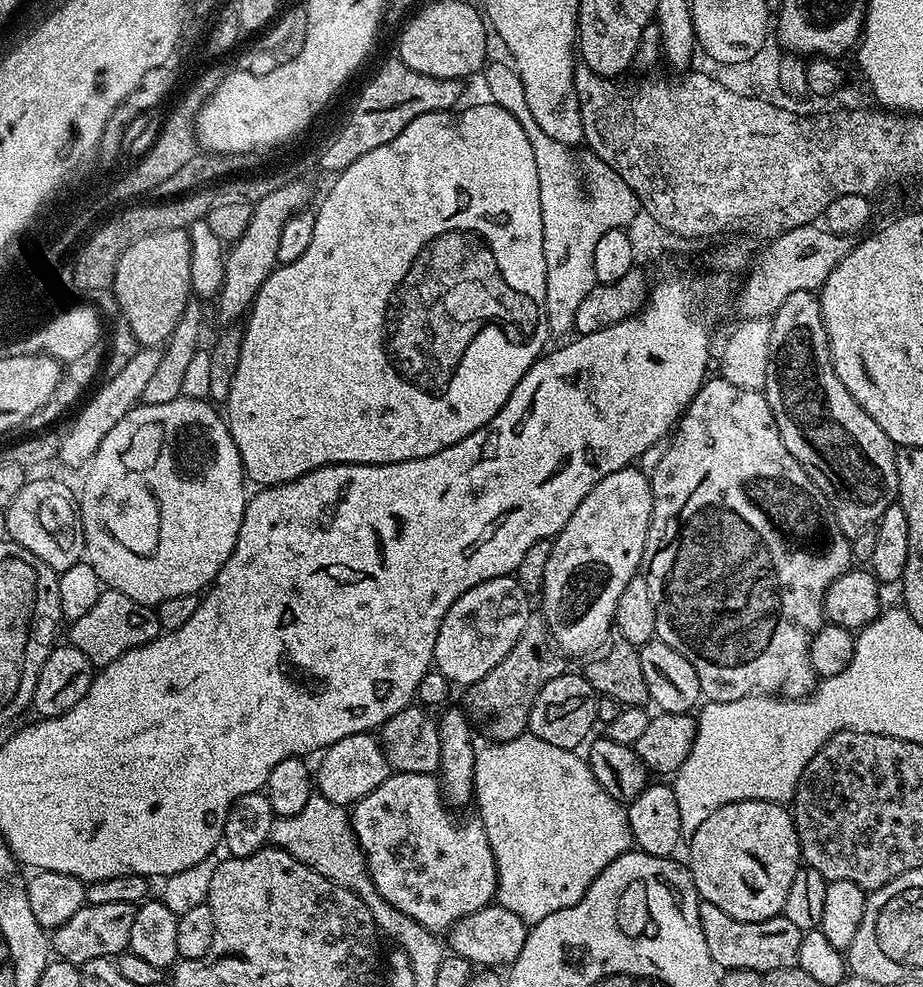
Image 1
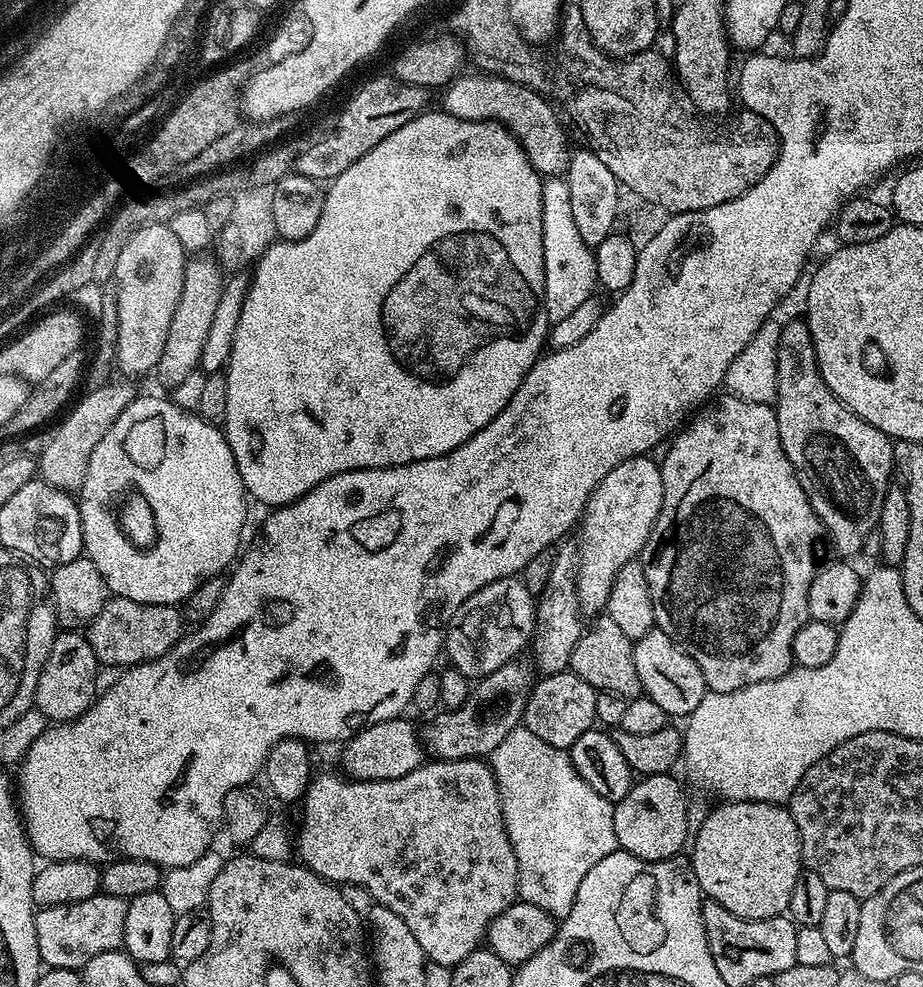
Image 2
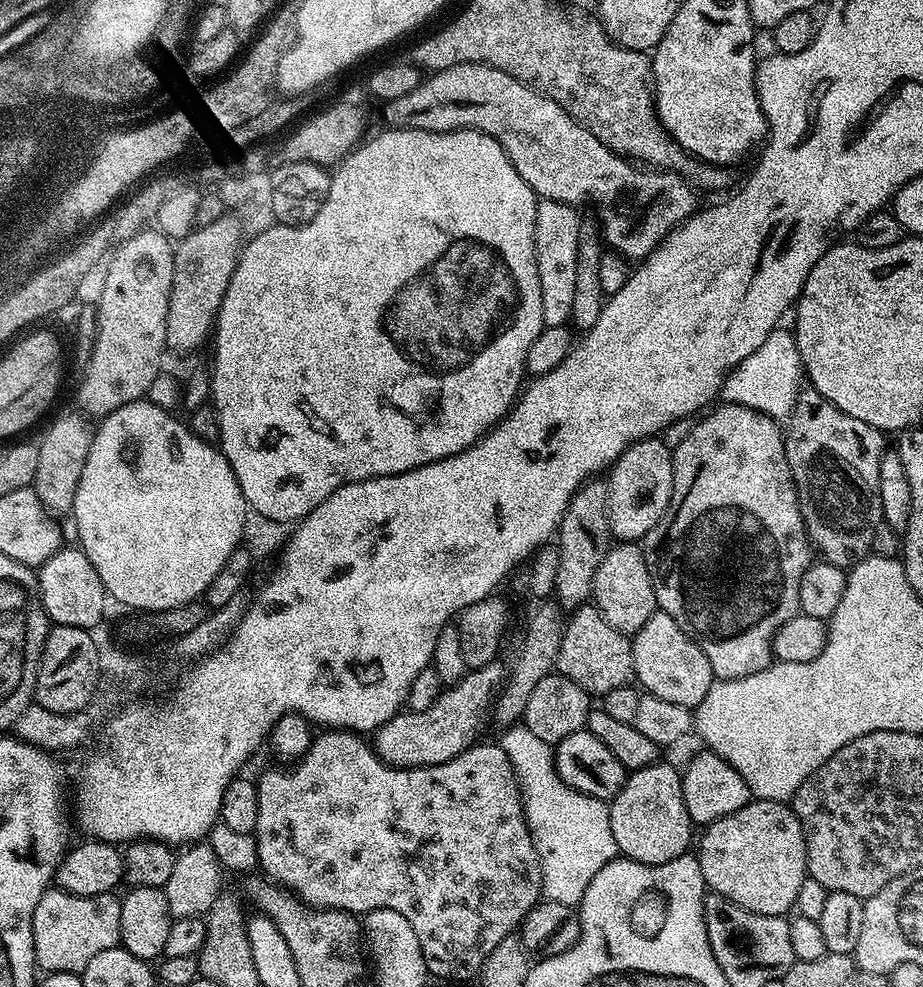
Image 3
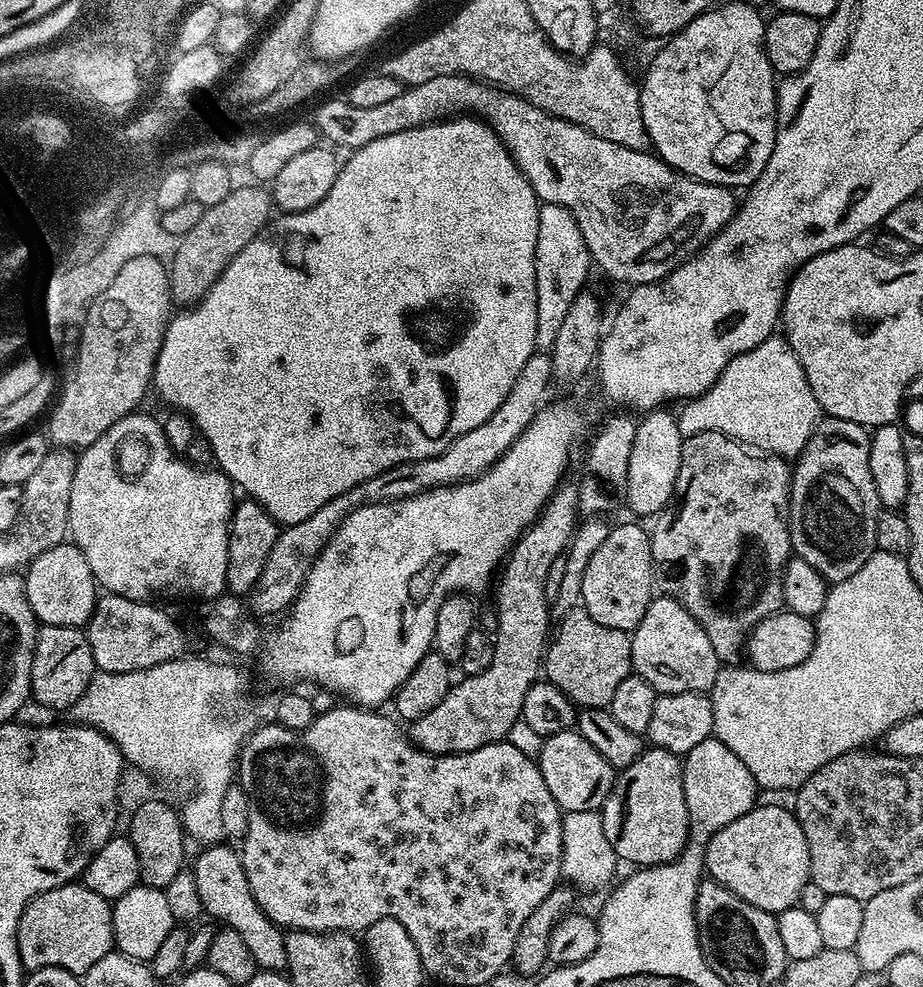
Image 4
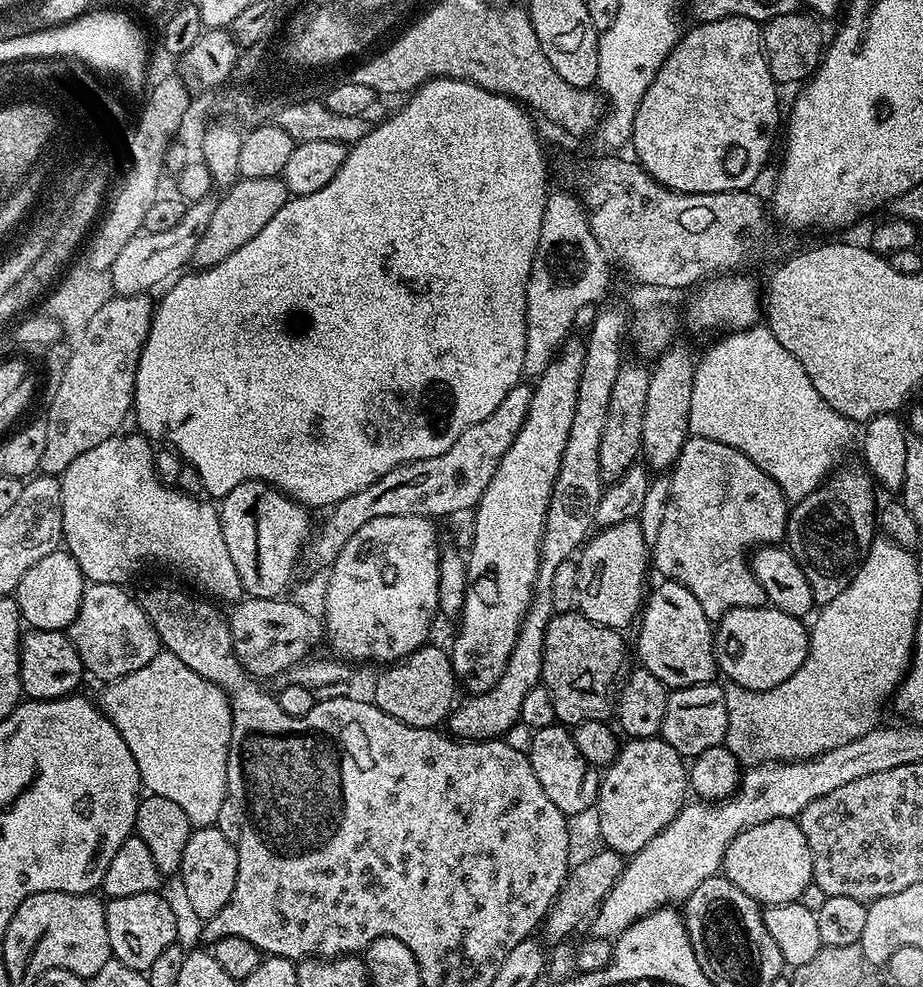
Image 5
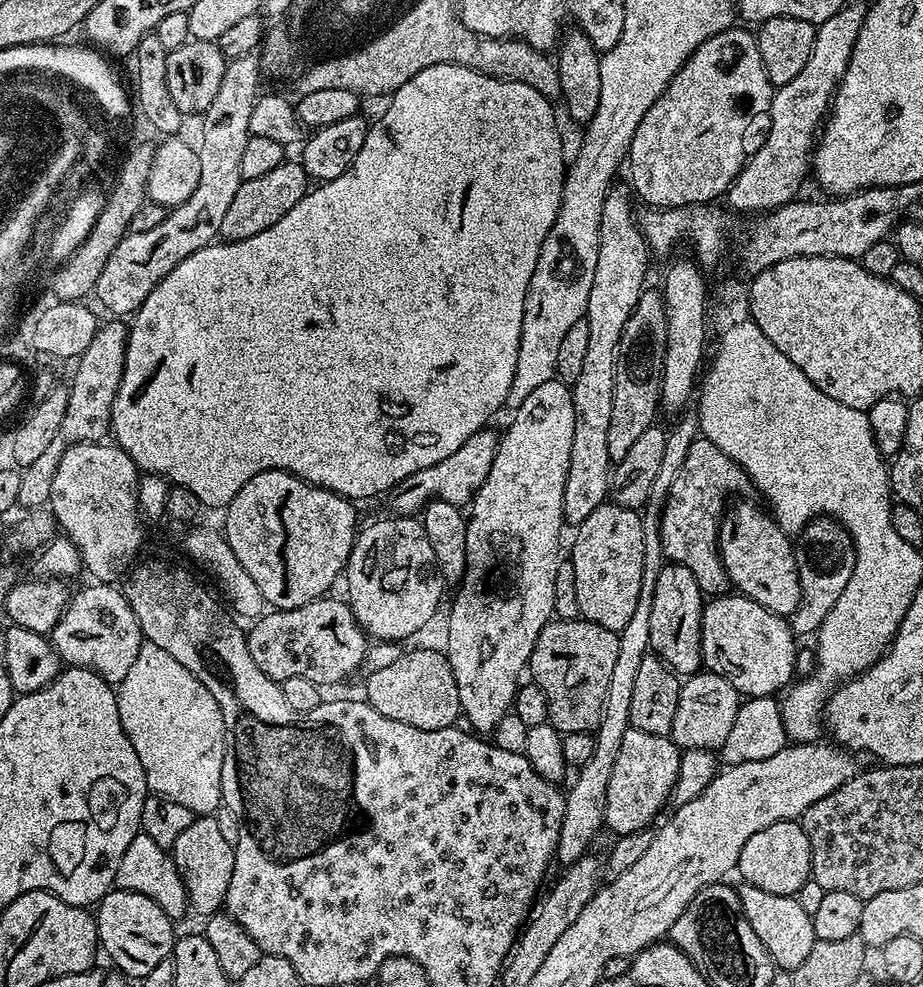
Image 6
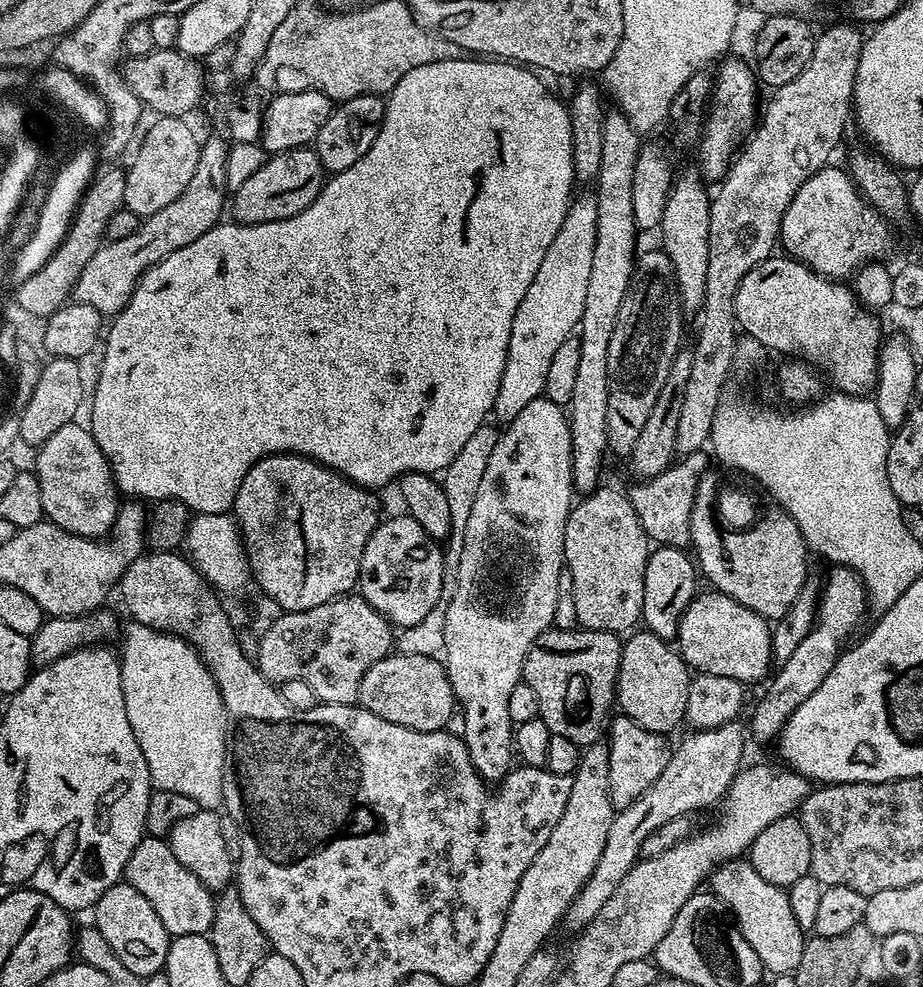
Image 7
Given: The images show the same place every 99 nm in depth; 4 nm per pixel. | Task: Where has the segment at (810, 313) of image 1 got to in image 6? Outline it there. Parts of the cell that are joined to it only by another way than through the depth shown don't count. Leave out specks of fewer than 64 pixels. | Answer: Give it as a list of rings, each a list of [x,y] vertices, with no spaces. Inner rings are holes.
[[[824,514],[821,520],[813,524],[805,523],[794,540],[796,549],[796,565],[798,566],[798,586],[800,597],[798,606],[792,611],[790,623],[792,633],[797,638],[815,637],[822,622],[826,622],[826,614],[834,610],[834,602],[838,602],[842,590],[846,590],[846,582],[850,582],[850,574],[854,574],[856,547],[852,544],[852,536],[831,515]]]

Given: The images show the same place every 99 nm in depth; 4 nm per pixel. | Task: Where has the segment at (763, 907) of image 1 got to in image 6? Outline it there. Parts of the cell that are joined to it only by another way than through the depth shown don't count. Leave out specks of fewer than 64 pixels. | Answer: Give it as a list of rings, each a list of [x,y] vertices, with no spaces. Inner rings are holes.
[[[783,820],[774,822],[774,826],[766,826],[766,830],[758,830],[758,834],[753,834],[746,841],[746,846],[742,846],[738,876],[739,872],[739,879],[743,883],[758,886],[758,890],[770,890],[770,894],[795,896],[812,875],[810,838],[806,838],[803,823]]]

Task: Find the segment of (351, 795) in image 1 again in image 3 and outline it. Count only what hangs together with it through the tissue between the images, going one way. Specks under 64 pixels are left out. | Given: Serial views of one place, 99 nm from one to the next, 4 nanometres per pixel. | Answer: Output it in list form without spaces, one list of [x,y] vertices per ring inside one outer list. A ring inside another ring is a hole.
[[[500,662],[465,672],[456,684],[445,687],[430,710],[401,710],[381,724],[374,733],[376,753],[395,768],[425,768],[431,764],[450,762],[481,739],[480,731],[490,720],[498,689],[505,680],[506,668]]]

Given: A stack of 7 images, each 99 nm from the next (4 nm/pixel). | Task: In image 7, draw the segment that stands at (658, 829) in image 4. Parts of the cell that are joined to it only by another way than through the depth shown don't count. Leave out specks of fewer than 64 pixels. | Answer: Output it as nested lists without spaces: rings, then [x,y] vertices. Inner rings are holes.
[[[620,714],[617,717],[616,721],[611,721],[606,743],[610,754],[610,798],[613,809],[619,810],[630,806],[630,802],[639,798],[652,785],[654,778],[666,770],[670,744],[664,741],[667,739],[661,733],[638,726],[638,722],[629,716]]]

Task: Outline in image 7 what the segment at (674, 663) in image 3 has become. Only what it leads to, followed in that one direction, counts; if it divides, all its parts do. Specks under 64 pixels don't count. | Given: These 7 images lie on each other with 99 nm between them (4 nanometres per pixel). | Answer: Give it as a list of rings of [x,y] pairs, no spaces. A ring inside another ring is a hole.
[[[656,546],[649,551],[642,590],[642,610],[644,611],[642,624],[647,631],[663,640],[675,641],[676,631],[680,629],[682,614],[692,601],[692,597],[698,592],[696,576],[698,580],[697,565],[685,549]]]

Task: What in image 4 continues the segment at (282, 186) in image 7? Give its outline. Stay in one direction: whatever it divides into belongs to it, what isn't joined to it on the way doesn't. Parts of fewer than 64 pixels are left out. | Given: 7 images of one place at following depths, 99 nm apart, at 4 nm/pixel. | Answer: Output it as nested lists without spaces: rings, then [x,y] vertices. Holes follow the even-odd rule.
[[[241,183],[222,202],[205,207],[202,219],[191,228],[190,234],[179,237],[177,253],[170,261],[168,273],[172,298],[177,305],[197,304],[224,273],[226,266],[230,266],[232,259],[244,249],[246,242],[250,242],[269,223],[274,212],[272,193],[267,187],[252,184]]]

